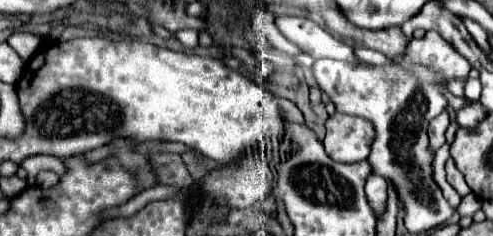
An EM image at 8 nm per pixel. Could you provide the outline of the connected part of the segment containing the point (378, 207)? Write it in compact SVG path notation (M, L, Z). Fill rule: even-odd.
M370 175L368 181L366 181L366 197L368 201L372 203L372 211L376 215L376 219L380 219L382 211L386 211L386 199L388 199L388 183L384 177L378 177L378 175Z

